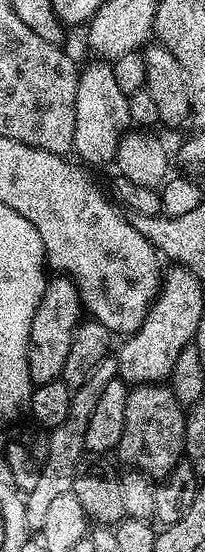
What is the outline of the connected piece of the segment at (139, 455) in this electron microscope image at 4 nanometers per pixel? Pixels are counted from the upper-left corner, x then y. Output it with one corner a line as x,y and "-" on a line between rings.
168,384
132,386
127,395
123,439
119,439
116,456
121,456
130,470
137,470
150,479
168,477
185,452
185,414

